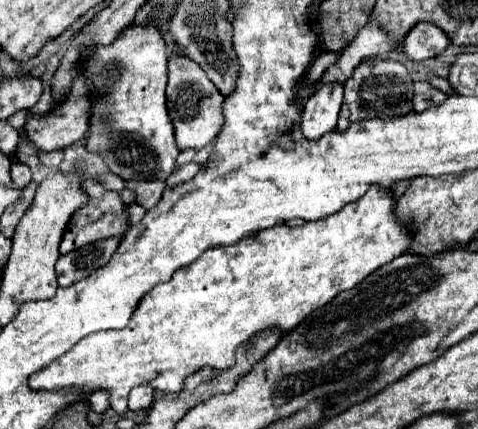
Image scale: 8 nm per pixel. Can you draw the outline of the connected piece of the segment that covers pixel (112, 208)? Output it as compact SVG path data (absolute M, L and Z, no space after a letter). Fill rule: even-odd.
M89 177L85 181L89 181L85 185L85 191L89 193L89 203L83 209L79 209L73 215L73 219L69 221L69 225L65 229L65 235L63 235L63 241L61 241L61 247L59 247L59 251L63 255L77 249L77 247L95 243L95 241L103 241L103 239L109 239L109 237L123 237L129 229L127 205L123 203L121 195L117 191L105 189L103 183L99 183L99 179L95 179L95 177Z

